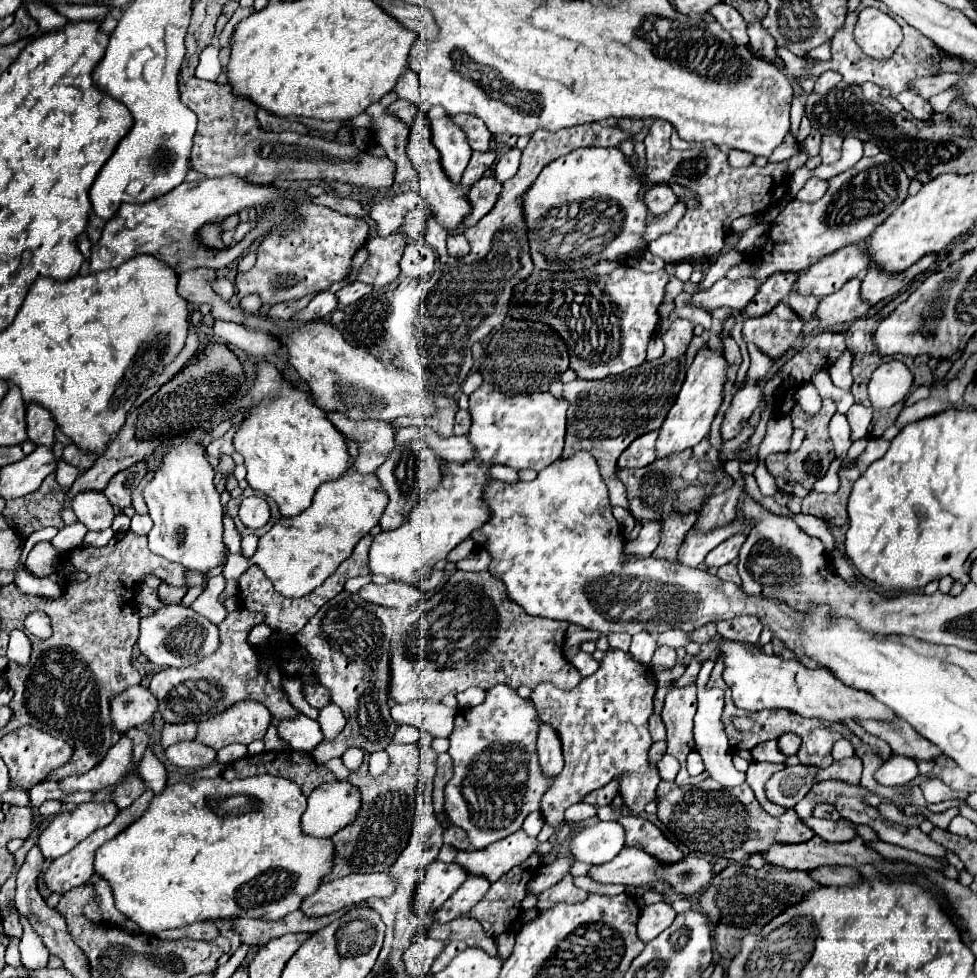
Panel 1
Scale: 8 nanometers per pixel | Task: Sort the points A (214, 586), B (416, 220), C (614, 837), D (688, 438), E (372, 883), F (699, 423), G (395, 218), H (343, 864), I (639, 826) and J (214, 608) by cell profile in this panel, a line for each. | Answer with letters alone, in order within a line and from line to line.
A J
B
C
D F
E
G
H
I

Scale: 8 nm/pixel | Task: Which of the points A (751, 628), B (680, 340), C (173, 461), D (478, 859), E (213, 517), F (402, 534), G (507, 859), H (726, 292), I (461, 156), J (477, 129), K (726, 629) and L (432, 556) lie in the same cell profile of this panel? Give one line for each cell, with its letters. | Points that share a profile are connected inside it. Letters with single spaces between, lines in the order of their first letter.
A K
B
C E
D G
F L
H
I
J

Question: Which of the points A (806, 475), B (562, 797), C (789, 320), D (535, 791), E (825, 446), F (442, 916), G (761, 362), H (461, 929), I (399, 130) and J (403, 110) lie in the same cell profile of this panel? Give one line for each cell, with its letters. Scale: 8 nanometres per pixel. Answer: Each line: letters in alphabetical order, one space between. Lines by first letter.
A E
B
C
D
F
G
H
I
J

